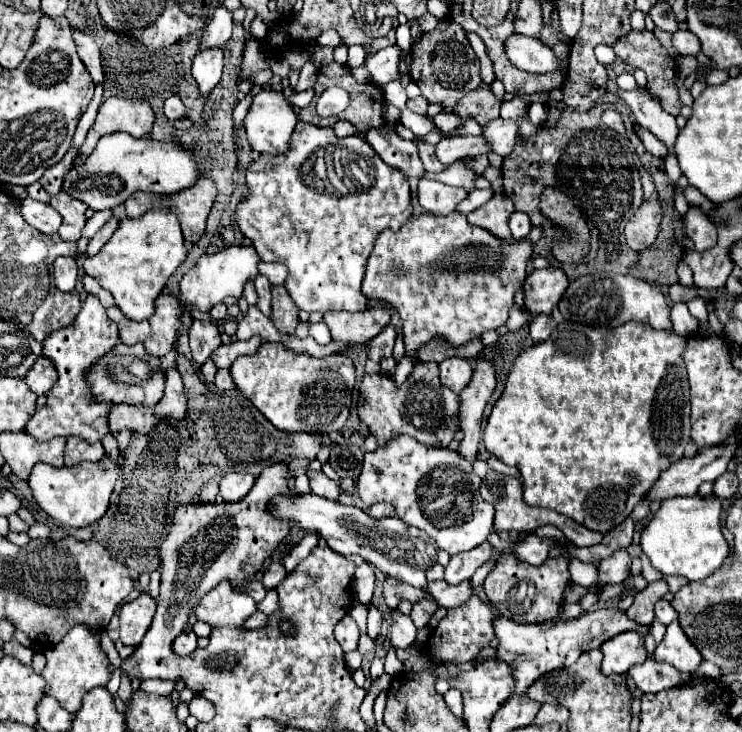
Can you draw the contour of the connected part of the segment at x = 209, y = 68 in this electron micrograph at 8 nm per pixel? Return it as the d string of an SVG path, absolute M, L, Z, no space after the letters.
M207 49L199 51L193 59L193 79L197 83L199 95L209 95L211 89L219 83L223 71L223 51Z

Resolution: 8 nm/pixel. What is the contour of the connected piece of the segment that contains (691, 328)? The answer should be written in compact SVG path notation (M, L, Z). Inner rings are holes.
M678 303L671 308L671 322L673 323L673 331L681 337L691 337L695 331L699 329L699 320L691 317L691 313L687 311L686 303Z

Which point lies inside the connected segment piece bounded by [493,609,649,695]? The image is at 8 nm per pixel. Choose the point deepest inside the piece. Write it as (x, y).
(531, 650)

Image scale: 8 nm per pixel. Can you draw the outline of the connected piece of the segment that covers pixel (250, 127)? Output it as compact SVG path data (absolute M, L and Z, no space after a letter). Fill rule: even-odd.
M261 91L255 95L245 117L245 131L251 149L267 155L281 155L289 149L295 125L297 115L293 107L275 91Z

